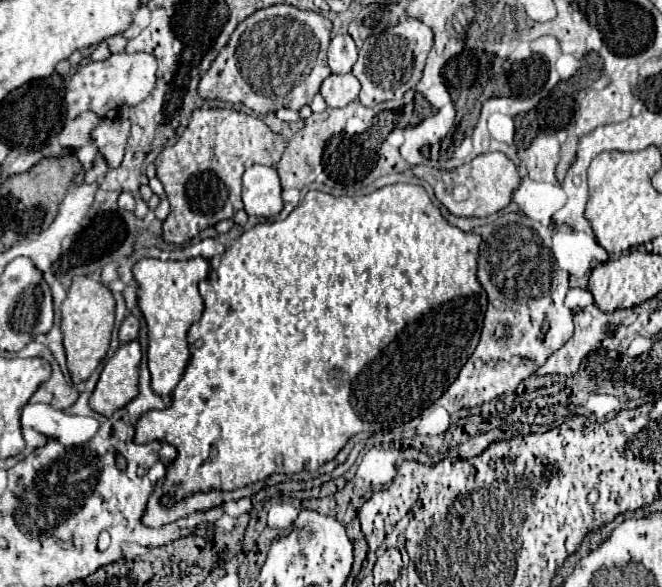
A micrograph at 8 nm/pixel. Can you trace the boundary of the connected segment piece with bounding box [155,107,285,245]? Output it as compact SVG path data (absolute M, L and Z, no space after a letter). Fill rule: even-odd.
M197 109L189 117L189 125L183 131L183 135L177 139L173 147L167 147L161 151L161 155L155 159L157 177L165 187L165 193L169 193L171 213L163 221L163 235L161 239L165 243L185 243L199 235L203 229L213 227L215 223L233 217L239 209L243 209L241 201L241 175L247 167L259 163L259 165L277 165L285 149L285 141L281 135L273 133L261 117L247 115L243 111L235 109Z

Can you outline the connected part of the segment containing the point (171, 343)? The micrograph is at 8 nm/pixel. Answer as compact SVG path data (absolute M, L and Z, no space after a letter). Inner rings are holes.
M141 259L133 267L135 279L139 283L139 307L149 325L149 371L151 387L157 395L169 395L181 381L185 367L191 359L187 331L193 323L201 319L203 297L199 293L199 281L209 275L209 263L205 259L187 261L159 261Z

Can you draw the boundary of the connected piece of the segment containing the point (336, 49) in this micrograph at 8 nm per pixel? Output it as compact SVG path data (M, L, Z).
M337 35L329 45L329 67L331 73L351 73L357 61L357 45L351 35Z

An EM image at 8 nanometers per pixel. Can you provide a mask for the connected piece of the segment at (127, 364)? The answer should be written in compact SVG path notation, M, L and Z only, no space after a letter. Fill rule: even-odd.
M137 339L123 343L117 349L117 353L105 363L101 379L89 401L97 413L109 417L137 397L139 363L141 363L141 345Z

